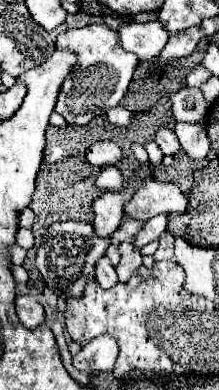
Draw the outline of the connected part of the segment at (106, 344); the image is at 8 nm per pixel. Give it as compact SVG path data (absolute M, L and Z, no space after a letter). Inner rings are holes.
M109 335L95 337L91 343L87 343L77 355L73 355L73 367L87 373L103 373L111 371L117 359L117 343Z

